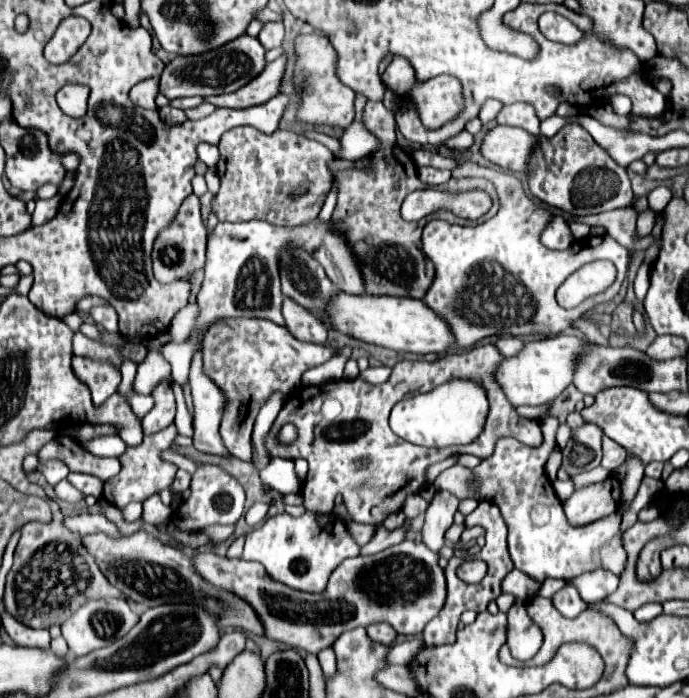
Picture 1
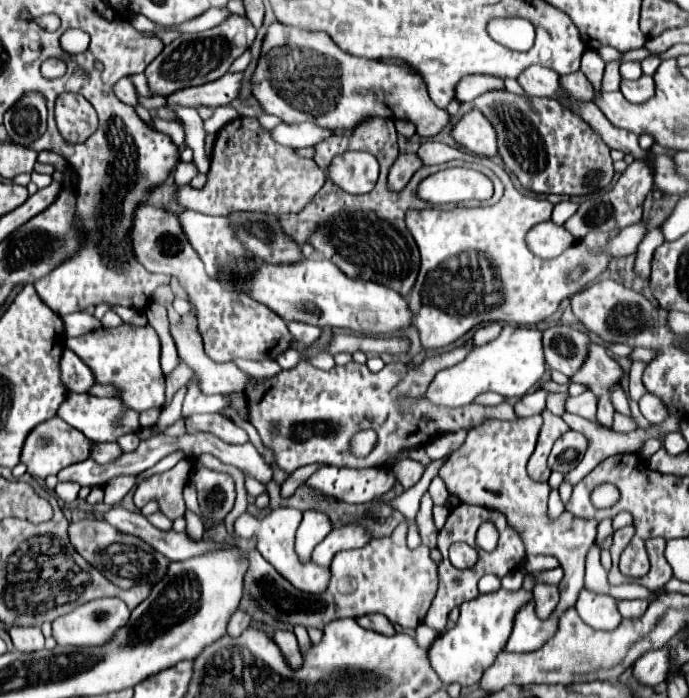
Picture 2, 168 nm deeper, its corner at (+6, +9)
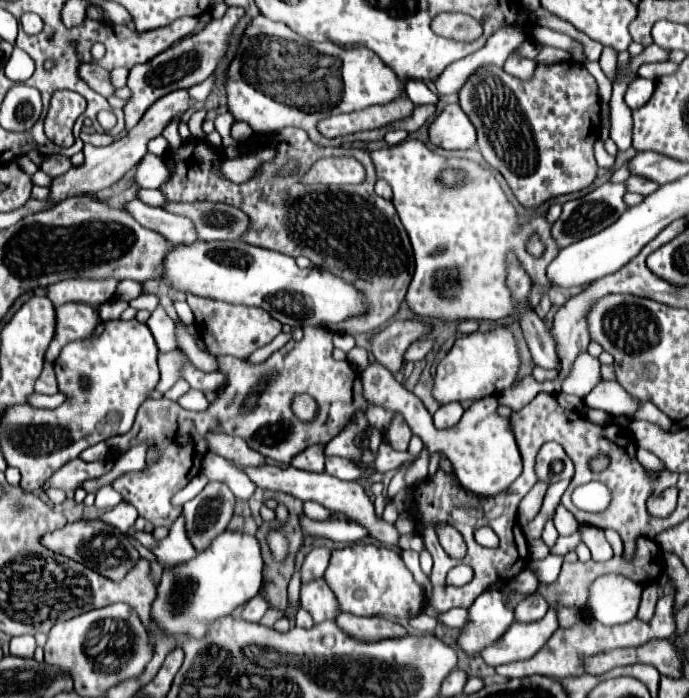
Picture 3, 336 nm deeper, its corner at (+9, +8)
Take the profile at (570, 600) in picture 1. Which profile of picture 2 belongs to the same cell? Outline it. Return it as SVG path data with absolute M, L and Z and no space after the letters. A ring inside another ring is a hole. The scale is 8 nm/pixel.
M539 583L539 587L533 589L533 599L535 599L539 619L547 619L559 603L559 587L549 583Z

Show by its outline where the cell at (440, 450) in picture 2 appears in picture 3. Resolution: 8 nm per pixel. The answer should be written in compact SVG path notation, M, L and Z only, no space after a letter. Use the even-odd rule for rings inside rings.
M382 442L380 444L380 450L378 450L378 456L376 456L374 464L372 464L372 468L374 468L374 472L388 472L388 470L400 468L406 460L408 460L406 452L396 452L386 442Z

